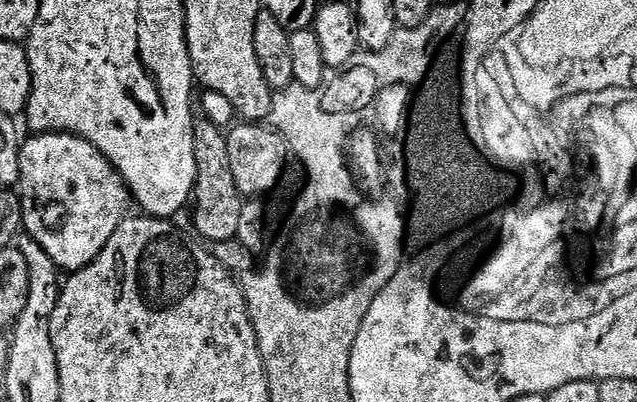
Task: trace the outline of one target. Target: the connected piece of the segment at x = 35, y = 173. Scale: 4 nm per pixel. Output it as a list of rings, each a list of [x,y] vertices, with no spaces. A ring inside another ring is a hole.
[[[40,132],[31,135],[31,137],[31,140],[23,139],[18,149],[16,191],[22,201],[22,227],[25,235],[31,236],[36,243],[44,248],[45,254],[52,258],[52,262],[55,263],[58,269],[63,273],[73,274],[79,272],[82,268],[87,268],[95,260],[100,254],[100,250],[104,250],[104,246],[108,246],[108,238],[112,238],[112,234],[116,234],[116,230],[122,225],[123,220],[127,219],[128,213],[131,211],[129,208],[132,208],[130,188],[126,184],[126,179],[114,168],[110,159],[102,154],[100,150],[96,150],[96,146],[92,146],[92,142],[88,142],[79,136],[73,136],[70,132]]]

